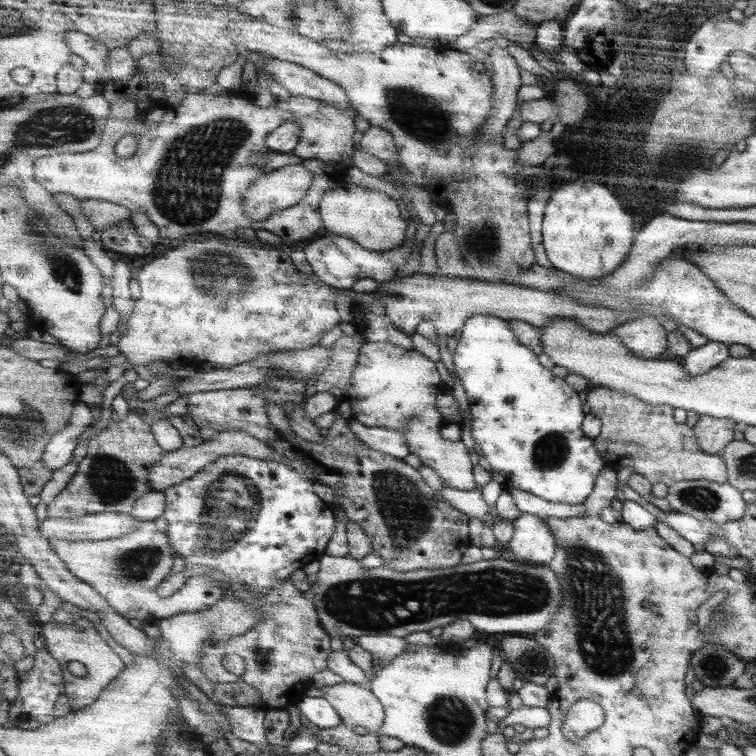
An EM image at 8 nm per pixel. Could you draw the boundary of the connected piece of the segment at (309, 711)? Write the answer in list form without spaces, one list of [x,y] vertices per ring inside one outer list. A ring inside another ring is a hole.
[[[299,696],[297,700],[301,714],[311,722],[311,726],[321,728],[321,730],[331,730],[343,724],[343,718],[339,710],[327,700],[327,698],[305,698]]]

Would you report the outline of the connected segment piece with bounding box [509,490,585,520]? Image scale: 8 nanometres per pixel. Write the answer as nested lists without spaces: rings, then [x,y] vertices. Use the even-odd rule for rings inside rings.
[[[509,490],[515,498],[515,506],[523,512],[523,514],[533,514],[537,518],[549,520],[549,518],[577,518],[583,516],[585,512],[585,504],[581,506],[571,506],[571,504],[557,504],[557,502],[549,502],[541,496],[535,496],[531,492],[525,490]]]

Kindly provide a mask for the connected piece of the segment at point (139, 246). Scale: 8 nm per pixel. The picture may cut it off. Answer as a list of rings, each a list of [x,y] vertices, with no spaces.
[[[123,220],[121,224],[101,232],[101,242],[103,242],[105,250],[115,258],[145,256],[145,254],[153,252],[155,244],[157,244],[157,242],[143,238],[131,220]]]

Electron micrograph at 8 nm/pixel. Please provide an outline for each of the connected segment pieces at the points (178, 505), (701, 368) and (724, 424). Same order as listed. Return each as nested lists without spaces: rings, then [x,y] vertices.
[[[245,454],[219,456],[191,480],[167,490],[165,520],[173,552],[183,556],[185,566],[213,566],[223,572],[229,582],[245,582],[251,594],[267,596],[279,582],[289,580],[295,570],[303,570],[309,562],[321,562],[327,556],[329,542],[333,542],[337,534],[337,514],[331,510],[331,504],[315,494],[313,484],[315,482],[303,472],[285,462],[251,458]]]
[[[707,342],[701,348],[691,348],[683,358],[683,366],[691,376],[699,376],[711,368],[717,368],[723,360],[729,358],[729,346],[723,342]]]
[[[699,416],[697,424],[693,426],[697,444],[701,450],[709,454],[721,454],[721,450],[733,442],[735,430],[741,430],[739,424],[735,424],[729,418],[709,418],[709,416]]]

